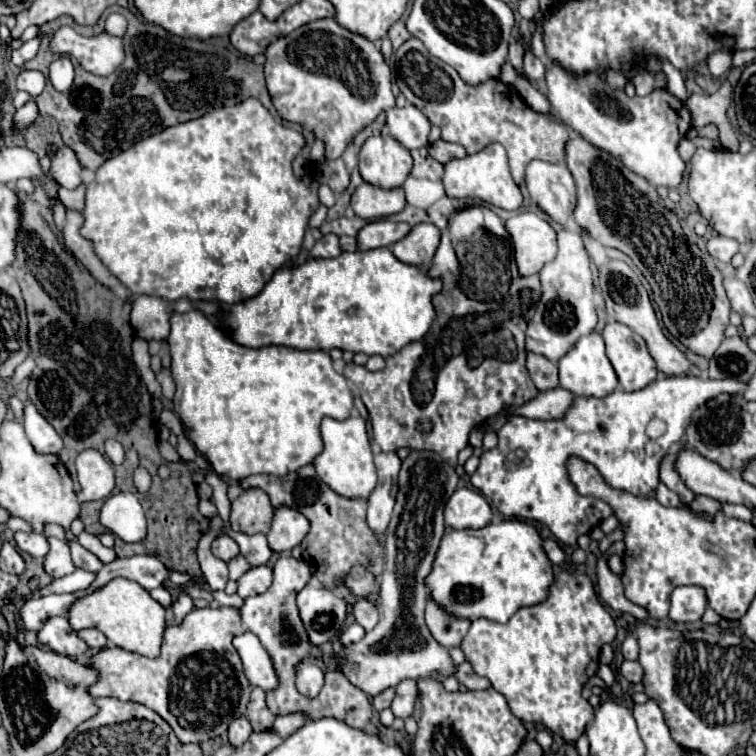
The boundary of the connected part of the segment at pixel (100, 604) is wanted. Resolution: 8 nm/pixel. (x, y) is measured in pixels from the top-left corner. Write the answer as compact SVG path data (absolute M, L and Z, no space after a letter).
M112 579L104 587L86 593L84 597L78 597L70 611L68 611L68 623L72 631L82 631L86 627L96 627L106 635L106 639L122 647L126 651L134 651L146 657L158 657L160 645L162 645L162 631L166 627L166 611L160 603L156 603L150 593L140 587L138 583L130 579Z

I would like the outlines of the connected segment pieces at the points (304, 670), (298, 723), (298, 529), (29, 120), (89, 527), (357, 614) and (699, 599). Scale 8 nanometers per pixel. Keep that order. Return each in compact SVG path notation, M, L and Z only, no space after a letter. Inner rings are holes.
M300 661L294 669L296 669L296 689L306 697L318 695L324 683L322 669L310 661Z
M298 713L276 717L276 721L274 721L274 725L272 725L272 733L276 733L276 735L282 737L282 739L286 739L286 737L290 737L298 727L302 727L306 721L308 721L308 719L306 719L304 715L298 715Z
M280 507L274 511L272 527L268 531L268 545L276 553L284 553L302 543L310 529L308 519L294 509Z
M30 101L30 103L26 103L22 109L18 109L14 113L14 127L18 131L24 131L34 123L36 117L38 117L38 109L34 107L34 101Z
M82 503L78 519L84 523L84 529L86 529L88 533L90 533L90 531L92 531L94 535L104 533L104 527L102 527L102 525L96 525L96 509L90 509L90 503Z
M356 601L356 603L352 603L350 613L354 615L356 623L358 623L358 625L362 625L366 631L374 629L374 627L376 627L376 623L378 623L378 619L380 619L378 607L376 607L376 605L372 605L372 603L366 603L366 601Z
M676 587L672 591L669 618L674 623L698 621L706 609L706 593L702 587Z

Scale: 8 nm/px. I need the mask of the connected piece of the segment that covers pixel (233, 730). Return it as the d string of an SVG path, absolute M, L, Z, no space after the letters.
M246 717L234 719L234 723L230 723L230 727L228 727L228 743L234 749L238 749L250 737L250 733L252 733L252 727L250 727L250 723L248 723Z

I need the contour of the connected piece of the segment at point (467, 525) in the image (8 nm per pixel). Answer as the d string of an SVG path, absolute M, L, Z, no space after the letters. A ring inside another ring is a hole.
M456 489L444 507L446 525L452 529L482 529L492 521L488 501L476 489Z

